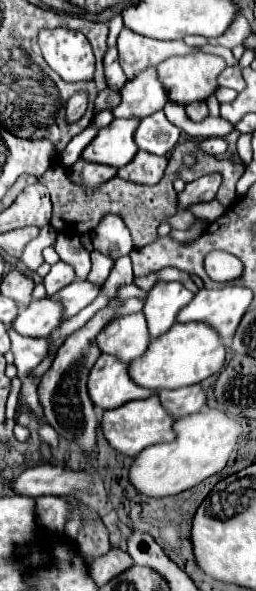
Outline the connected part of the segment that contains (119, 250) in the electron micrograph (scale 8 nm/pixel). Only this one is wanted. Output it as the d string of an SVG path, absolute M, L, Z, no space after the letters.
M107 213L107 217L103 217L103 221L94 230L92 242L94 249L111 259L129 255L133 249L131 235L129 229L123 225L123 219L111 213Z

